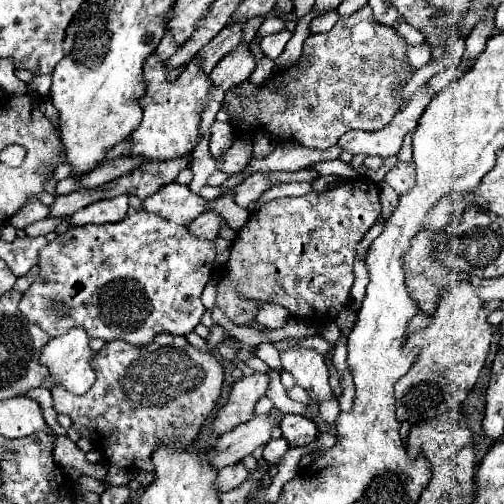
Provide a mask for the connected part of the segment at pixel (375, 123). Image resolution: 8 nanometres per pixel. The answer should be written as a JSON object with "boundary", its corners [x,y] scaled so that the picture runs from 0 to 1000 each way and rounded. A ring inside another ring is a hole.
{"boundary":[[[732,14],[673,38],[649,65],[613,69],[601,85],[601,105],[581,133],[542,145],[526,169],[506,169],[486,157],[462,173],[482,212],[478,260],[474,236],[466,236],[442,204],[438,216],[470,256],[470,272],[431,315],[431,335],[450,347],[478,343],[502,315],[498,288],[514,262],[510,256],[522,256],[526,268],[562,272],[637,300],[669,288],[673,272],[688,260],[760,256],[792,224],[800,208],[792,181],[819,153],[819,137],[808,129],[804,113],[808,93],[812,89],[784,58],[740,38]]]}

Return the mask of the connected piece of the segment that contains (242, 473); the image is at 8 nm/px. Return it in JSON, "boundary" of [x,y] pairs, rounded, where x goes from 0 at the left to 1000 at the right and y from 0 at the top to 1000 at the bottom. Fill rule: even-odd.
{"boundary":[[[466,919],[466,923],[454,923],[454,927],[442,927],[435,935],[435,974],[446,978],[446,974],[458,974],[466,962],[482,958],[486,950],[494,946],[490,931],[482,927],[482,919]]]}

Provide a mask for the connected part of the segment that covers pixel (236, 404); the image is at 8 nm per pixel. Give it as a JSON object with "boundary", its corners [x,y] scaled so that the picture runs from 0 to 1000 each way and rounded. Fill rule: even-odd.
{"boundary":[[[506,740],[498,748],[478,748],[466,756],[454,796],[446,808],[435,812],[431,831],[419,843],[419,855],[427,863],[442,863],[458,851],[466,851],[474,839],[486,839],[502,827],[502,808],[518,784],[526,784],[534,764],[534,744]]]}

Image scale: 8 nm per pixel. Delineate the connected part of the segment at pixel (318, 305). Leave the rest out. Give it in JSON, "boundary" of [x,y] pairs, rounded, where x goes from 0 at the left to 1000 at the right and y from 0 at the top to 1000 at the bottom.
{"boundary":[[[732,355],[685,359],[645,383],[609,383],[597,391],[558,391],[518,407],[470,462],[458,486],[458,510],[446,530],[446,546],[431,565],[431,609],[466,641],[506,641],[510,609],[546,601],[573,617],[577,629],[609,633],[621,645],[649,645],[688,609],[692,581],[700,569],[700,514],[704,490],[720,466],[740,450],[756,427],[752,375]]]}

